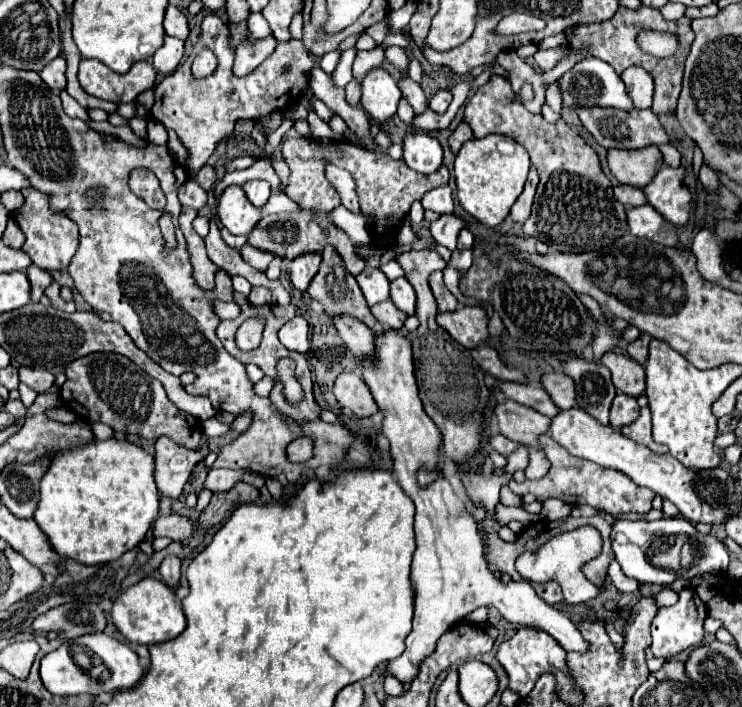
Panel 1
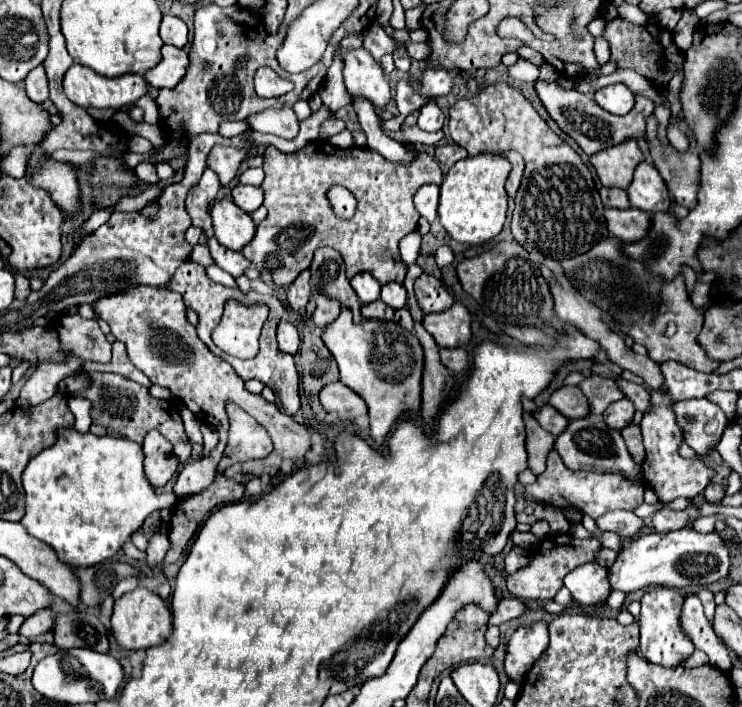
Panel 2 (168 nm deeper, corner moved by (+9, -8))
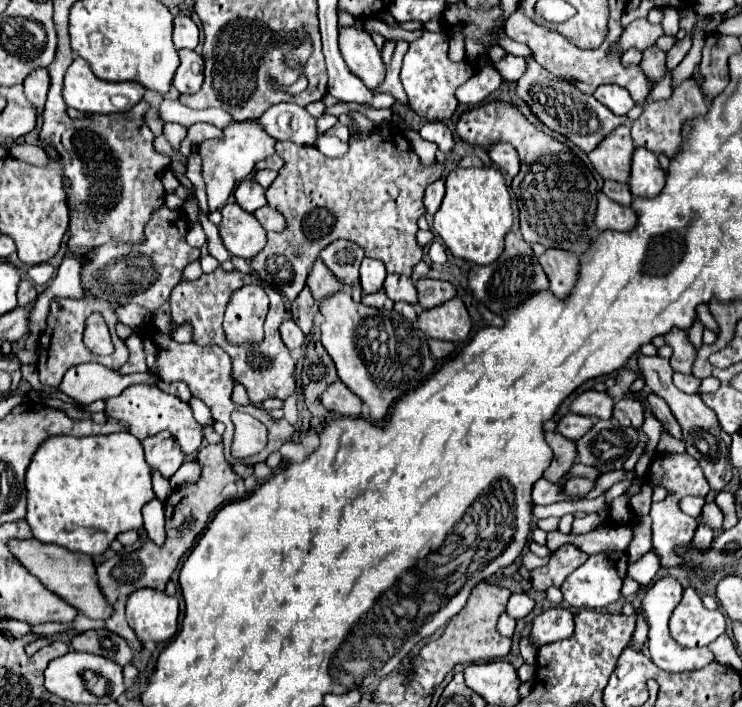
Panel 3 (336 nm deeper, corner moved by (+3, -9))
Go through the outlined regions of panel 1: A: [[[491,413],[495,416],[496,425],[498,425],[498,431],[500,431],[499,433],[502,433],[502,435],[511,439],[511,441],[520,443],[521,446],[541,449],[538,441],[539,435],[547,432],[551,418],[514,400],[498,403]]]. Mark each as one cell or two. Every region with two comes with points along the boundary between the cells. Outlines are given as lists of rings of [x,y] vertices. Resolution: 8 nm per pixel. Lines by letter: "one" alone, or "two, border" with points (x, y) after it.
A: one

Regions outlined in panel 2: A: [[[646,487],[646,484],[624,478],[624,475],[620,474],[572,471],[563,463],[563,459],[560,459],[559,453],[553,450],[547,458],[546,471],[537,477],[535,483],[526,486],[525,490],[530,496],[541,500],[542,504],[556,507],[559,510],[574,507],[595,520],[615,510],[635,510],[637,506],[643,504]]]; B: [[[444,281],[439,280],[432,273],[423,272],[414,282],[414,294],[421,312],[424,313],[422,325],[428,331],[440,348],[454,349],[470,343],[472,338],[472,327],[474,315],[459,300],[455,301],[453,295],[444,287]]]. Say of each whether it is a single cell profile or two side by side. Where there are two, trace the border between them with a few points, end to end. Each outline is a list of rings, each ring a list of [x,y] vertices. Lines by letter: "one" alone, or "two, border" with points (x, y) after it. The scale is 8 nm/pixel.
A: one
B: two, border (455, 301), (444, 310), (424, 314)

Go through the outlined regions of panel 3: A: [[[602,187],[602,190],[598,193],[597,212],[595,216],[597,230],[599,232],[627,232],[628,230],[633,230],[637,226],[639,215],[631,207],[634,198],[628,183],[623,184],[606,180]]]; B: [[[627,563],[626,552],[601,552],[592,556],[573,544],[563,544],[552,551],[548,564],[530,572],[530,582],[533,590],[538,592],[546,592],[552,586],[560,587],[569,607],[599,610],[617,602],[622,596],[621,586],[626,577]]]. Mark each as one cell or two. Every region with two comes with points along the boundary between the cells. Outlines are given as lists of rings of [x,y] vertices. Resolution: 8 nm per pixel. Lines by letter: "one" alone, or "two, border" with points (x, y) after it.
A: two, border (600, 192), (621, 205), (630, 207)
B: two, border (589, 555), (562, 582), (561, 586)

